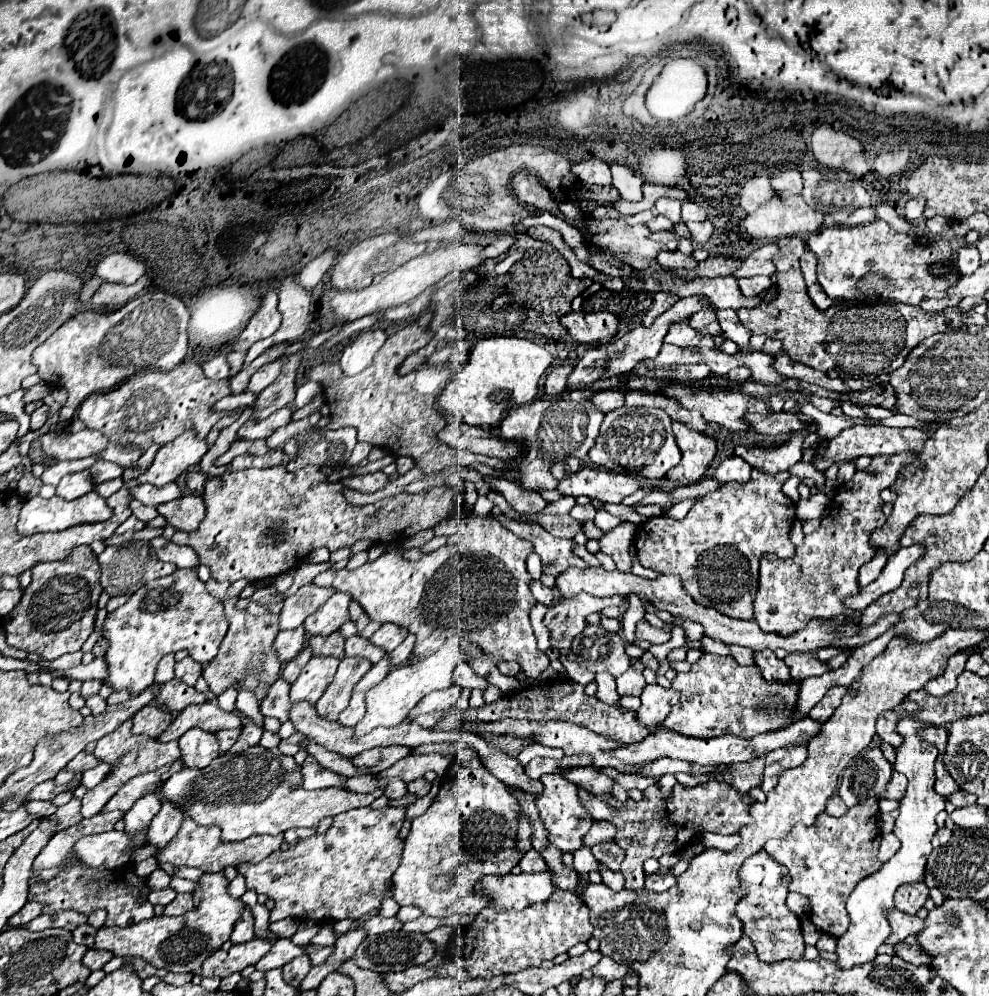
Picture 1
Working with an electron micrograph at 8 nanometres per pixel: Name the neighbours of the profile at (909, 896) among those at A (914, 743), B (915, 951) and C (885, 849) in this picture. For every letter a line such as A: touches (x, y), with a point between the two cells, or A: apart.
A: touches (900, 886)
B: apart
C: apart

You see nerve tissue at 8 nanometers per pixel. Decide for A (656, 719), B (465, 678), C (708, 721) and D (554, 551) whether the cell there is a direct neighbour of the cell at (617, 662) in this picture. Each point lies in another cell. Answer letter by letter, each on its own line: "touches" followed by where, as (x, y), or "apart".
A: apart
B: apart
C: apart
D: apart

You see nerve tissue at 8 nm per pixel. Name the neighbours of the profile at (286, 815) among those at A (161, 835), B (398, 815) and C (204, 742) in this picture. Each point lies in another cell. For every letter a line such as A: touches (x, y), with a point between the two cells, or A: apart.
A: touches (170, 800)
B: touches (351, 809)
C: touches (204, 766)

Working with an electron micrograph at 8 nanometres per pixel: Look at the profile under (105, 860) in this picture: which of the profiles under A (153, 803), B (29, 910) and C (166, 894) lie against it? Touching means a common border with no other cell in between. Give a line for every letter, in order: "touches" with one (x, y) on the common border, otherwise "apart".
A: touches (135, 831)
B: apart
C: apart

